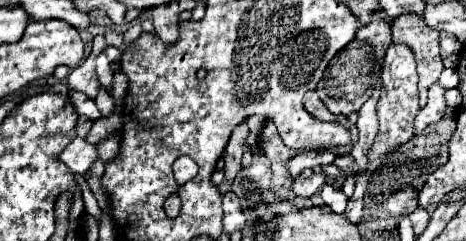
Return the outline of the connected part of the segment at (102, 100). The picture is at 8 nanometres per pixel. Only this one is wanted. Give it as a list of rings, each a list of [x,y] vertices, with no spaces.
[[[105,88],[99,90],[99,96],[95,98],[95,104],[103,112],[103,116],[111,116],[115,112],[115,100],[105,92]]]

